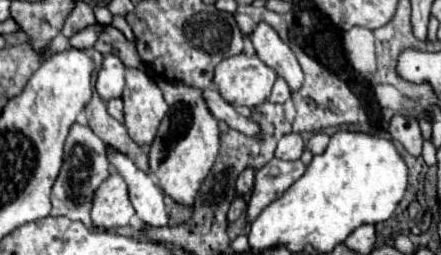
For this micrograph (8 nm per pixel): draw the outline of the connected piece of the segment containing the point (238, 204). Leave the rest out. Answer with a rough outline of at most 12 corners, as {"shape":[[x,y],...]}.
{"shape":[[235,198],[227,220],[235,222],[247,208],[245,198]]}

